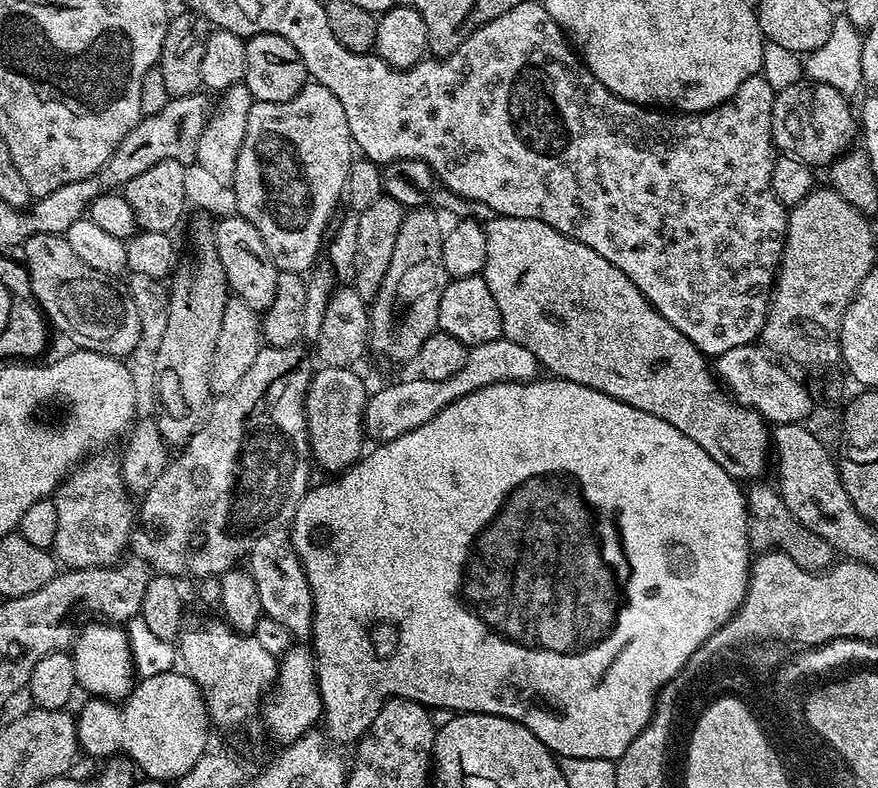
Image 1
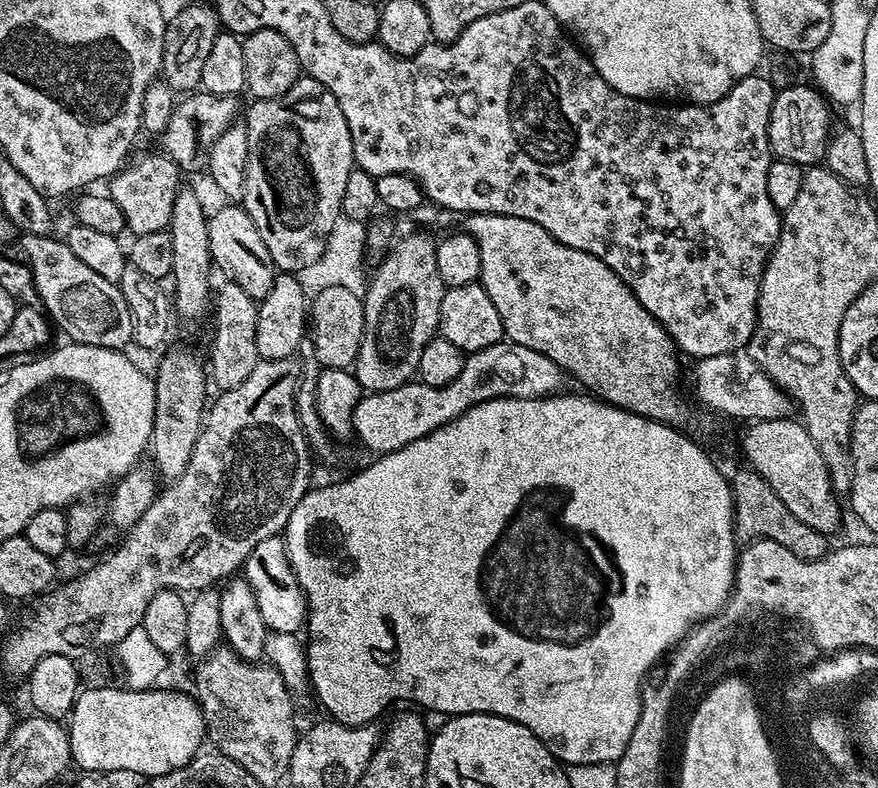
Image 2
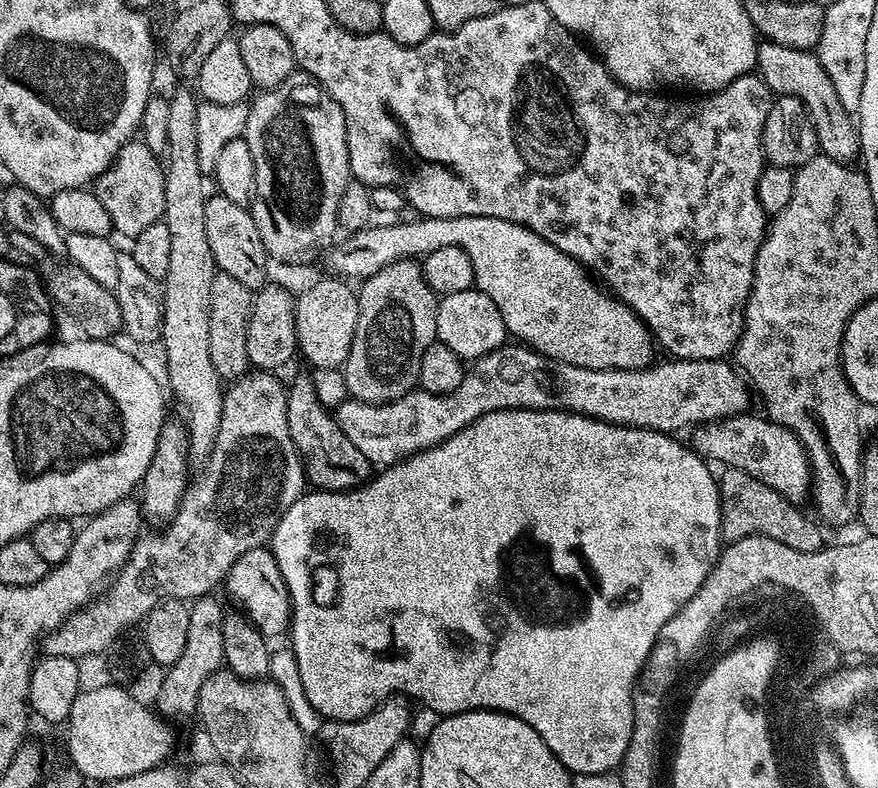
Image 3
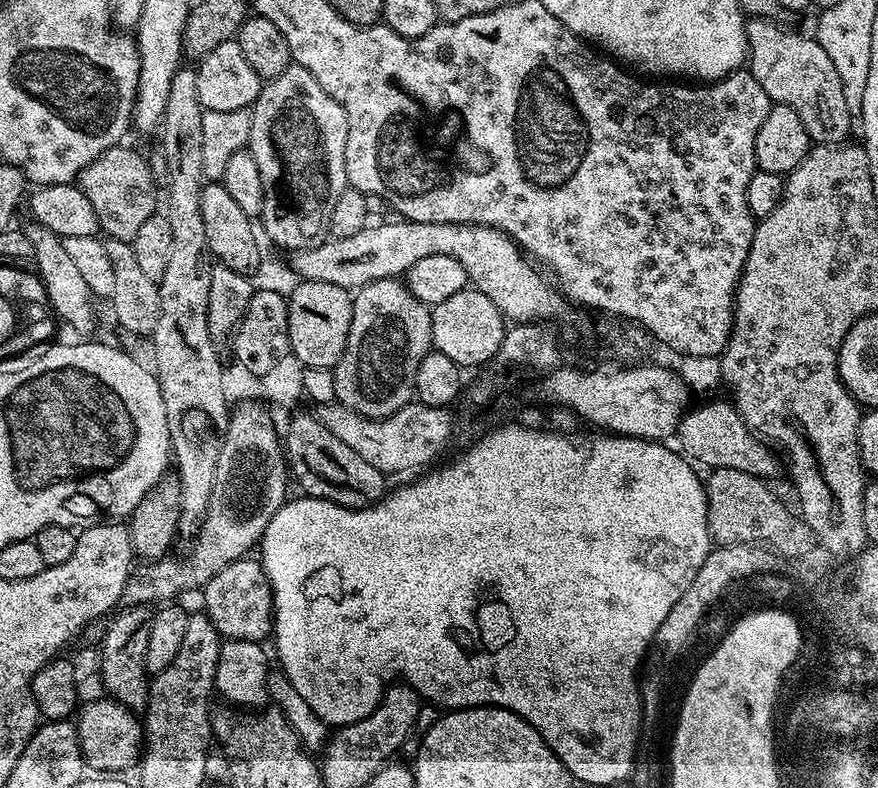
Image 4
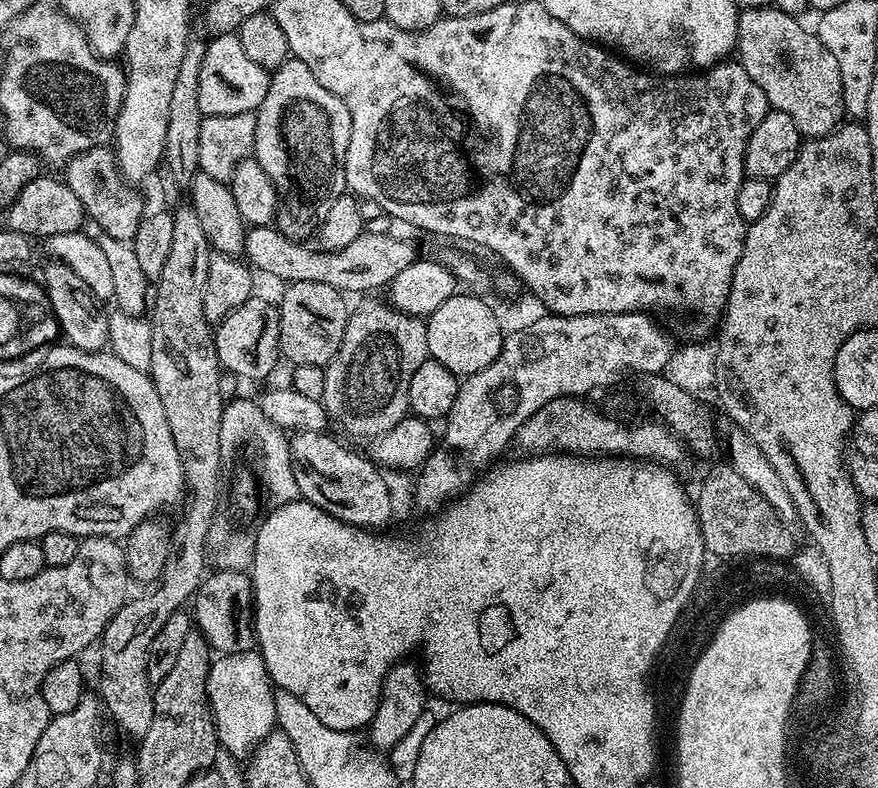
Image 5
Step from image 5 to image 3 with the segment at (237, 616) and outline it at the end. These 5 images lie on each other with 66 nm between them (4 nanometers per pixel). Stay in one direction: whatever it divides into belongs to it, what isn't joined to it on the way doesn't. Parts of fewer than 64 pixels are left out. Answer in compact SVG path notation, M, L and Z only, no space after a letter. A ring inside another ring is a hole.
M261 546L254 550L246 550L234 566L230 566L226 577L226 589L238 607L244 608L243 615L249 624L272 638L275 632L287 633L292 619L292 603L288 597L288 587L278 570L278 562L274 558L271 547Z

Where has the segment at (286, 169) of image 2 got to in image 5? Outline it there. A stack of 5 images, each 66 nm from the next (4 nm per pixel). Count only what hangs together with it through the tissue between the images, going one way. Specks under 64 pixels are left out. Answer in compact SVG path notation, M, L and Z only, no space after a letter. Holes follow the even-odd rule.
M289 58L281 68L271 73L266 98L262 98L255 113L252 151L258 166L266 170L270 182L276 188L278 207L275 227L294 241L307 241L307 236L317 235L330 206L334 206L334 202L338 202L338 198L346 192L344 159L350 146L350 110L346 110L346 102L342 102L342 98L330 94L330 90L326 90L326 86L322 86L322 82L310 74L310 66L306 66L306 62Z

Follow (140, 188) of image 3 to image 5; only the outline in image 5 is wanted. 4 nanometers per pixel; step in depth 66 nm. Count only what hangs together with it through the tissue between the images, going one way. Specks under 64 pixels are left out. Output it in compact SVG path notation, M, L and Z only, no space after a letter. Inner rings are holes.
M111 147L91 148L70 158L62 168L62 179L74 190L78 202L82 202L88 220L98 222L106 234L114 238L132 241L138 234L138 226L144 217L144 197L120 174L116 153Z

